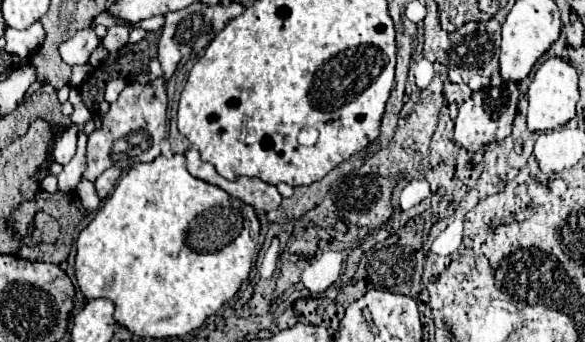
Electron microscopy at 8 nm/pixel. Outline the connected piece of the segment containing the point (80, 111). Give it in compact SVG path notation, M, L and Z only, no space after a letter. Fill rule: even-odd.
M73 87L71 89L71 95L69 95L69 101L73 103L73 107L75 107L75 111L73 111L73 115L71 115L71 121L73 123L77 123L77 125L85 125L85 123L89 123L91 121L91 113L89 113L89 109L83 105L83 101L81 101L81 97L79 97L79 91Z

